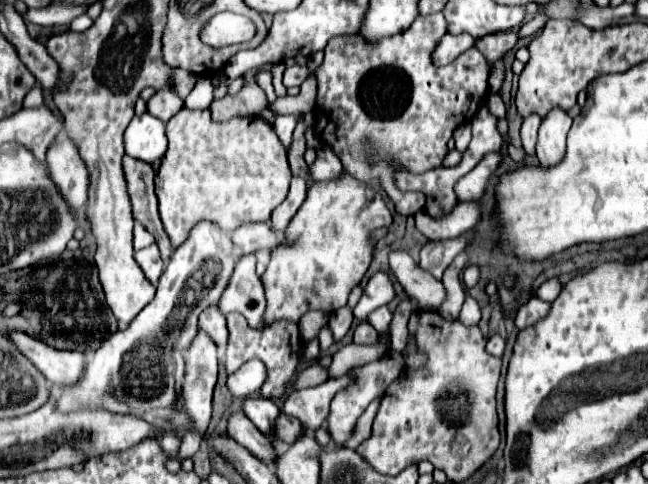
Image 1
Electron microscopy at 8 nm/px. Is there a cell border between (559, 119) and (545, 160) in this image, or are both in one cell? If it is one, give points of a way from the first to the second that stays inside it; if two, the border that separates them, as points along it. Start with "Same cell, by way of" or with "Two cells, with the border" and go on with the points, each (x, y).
Same cell, by way of (551, 140)

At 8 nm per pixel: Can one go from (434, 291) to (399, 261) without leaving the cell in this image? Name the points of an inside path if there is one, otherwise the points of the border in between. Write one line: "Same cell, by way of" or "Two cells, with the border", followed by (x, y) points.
Same cell, by way of (413, 275)

